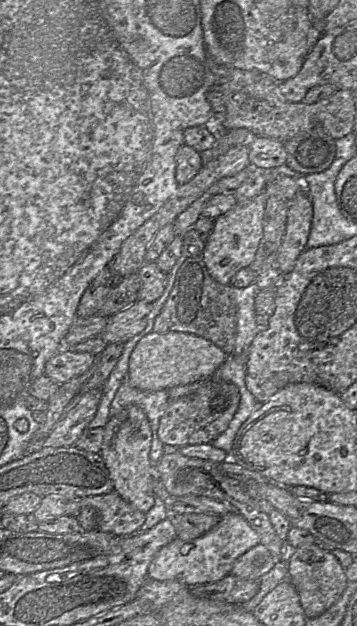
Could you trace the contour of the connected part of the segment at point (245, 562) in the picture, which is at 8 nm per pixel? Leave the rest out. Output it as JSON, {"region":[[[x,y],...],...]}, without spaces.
{"region":[[[259,543],[236,559],[230,574],[245,580],[258,580],[274,566],[270,551]]]}

